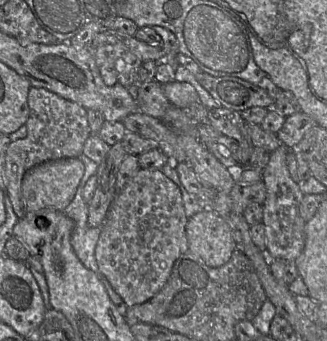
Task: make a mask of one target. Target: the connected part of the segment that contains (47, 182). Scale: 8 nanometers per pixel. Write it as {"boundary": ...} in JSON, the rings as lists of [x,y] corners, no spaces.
{"boundary":[[[65,158],[41,163],[29,169],[22,180],[22,195],[27,212],[44,208],[63,211],[73,200],[85,166],[78,158]]]}

